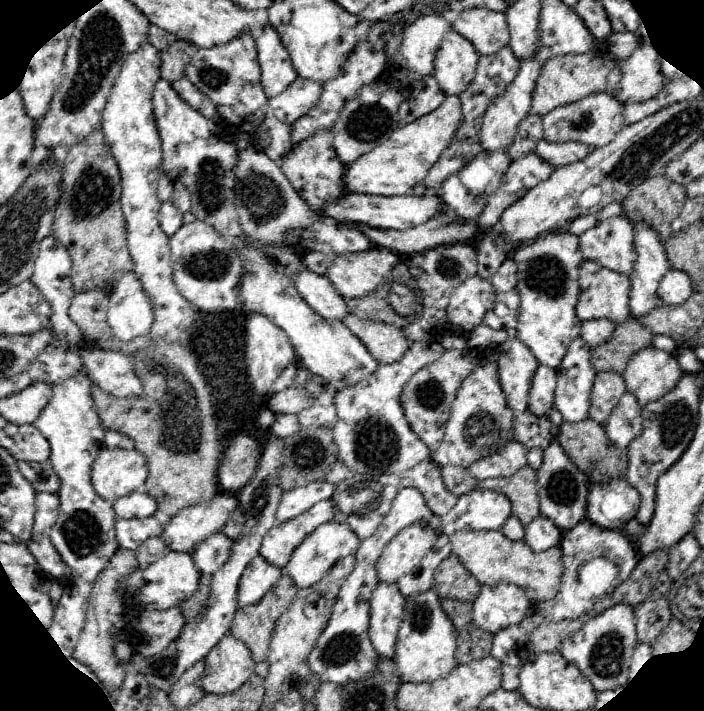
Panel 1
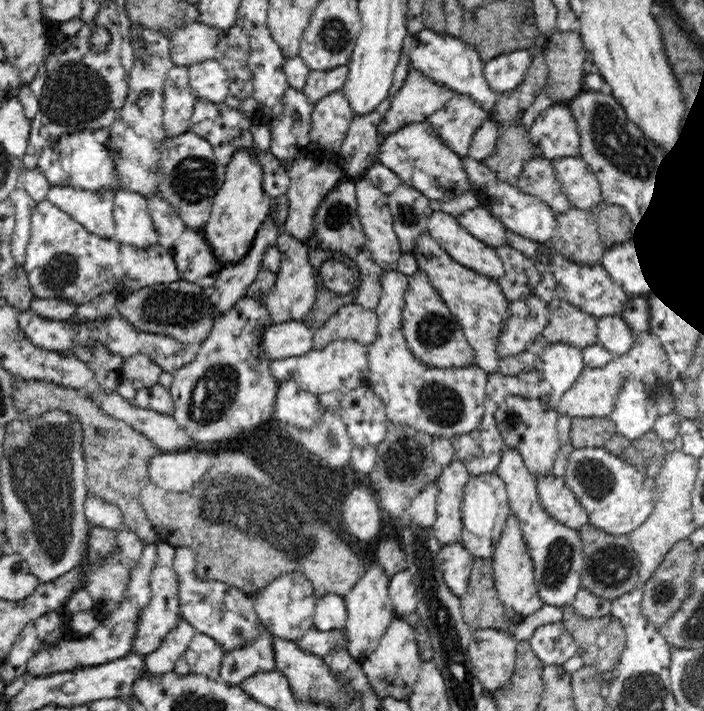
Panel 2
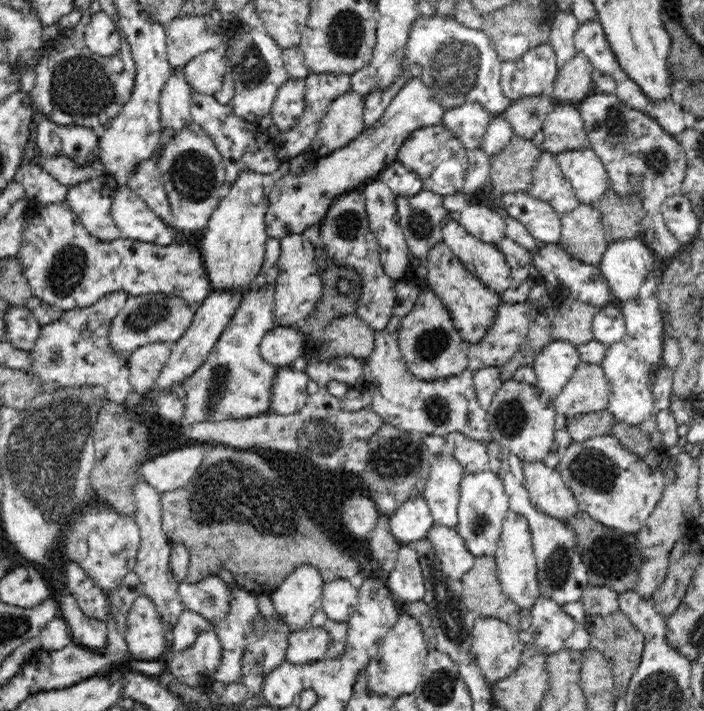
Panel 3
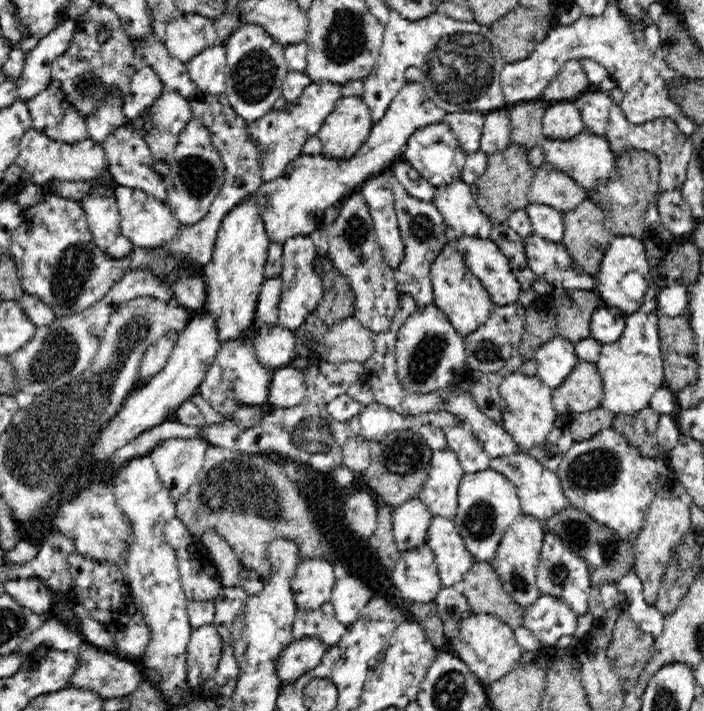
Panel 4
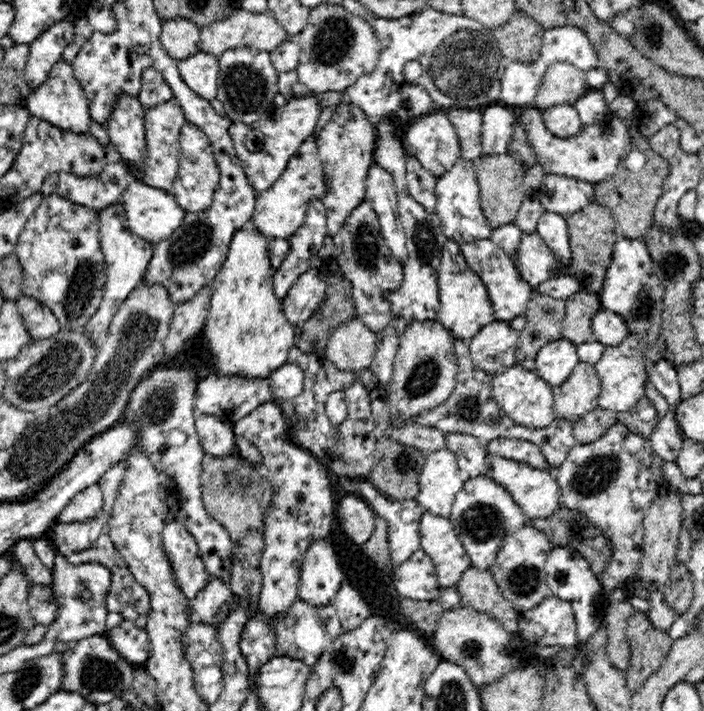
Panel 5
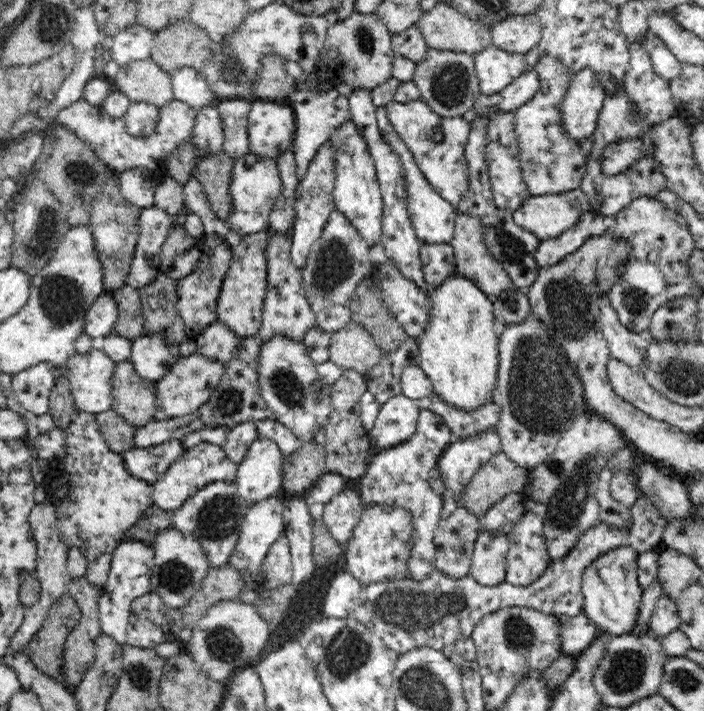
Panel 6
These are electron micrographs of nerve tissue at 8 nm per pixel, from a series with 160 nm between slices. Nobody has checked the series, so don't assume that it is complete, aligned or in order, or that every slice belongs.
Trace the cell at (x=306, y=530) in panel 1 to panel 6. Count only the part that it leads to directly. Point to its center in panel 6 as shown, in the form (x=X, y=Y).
(x=259, y=474)

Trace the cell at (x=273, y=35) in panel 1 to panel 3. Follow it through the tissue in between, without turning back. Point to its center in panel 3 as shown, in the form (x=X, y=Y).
(x=92, y=200)

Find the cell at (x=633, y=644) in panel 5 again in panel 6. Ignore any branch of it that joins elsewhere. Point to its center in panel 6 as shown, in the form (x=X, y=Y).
(x=46, y=651)

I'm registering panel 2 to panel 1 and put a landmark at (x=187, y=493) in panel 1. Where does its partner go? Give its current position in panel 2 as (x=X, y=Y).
(x=343, y=574)

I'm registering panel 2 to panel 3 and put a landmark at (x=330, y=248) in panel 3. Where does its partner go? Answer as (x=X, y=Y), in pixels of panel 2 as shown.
(x=326, y=242)

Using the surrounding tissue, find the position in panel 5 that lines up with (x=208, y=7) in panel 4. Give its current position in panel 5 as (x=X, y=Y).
(x=200, y=12)

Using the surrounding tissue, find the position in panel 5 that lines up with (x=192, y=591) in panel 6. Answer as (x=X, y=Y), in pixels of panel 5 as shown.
(x=509, y=594)

